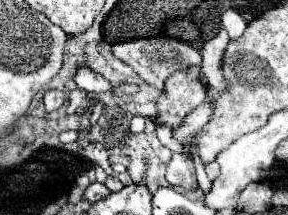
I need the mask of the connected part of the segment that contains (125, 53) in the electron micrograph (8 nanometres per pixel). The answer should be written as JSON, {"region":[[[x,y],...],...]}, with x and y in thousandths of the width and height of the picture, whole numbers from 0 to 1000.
{"region":[[[535,167],[535,177],[479,177],[479,186],[451,186],[451,195],[417,195],[417,205],[389,214],[389,251],[410,279],[424,279],[431,298],[458,307],[458,326],[493,372],[507,372],[521,400],[542,400],[542,409],[563,409],[576,363],[597,335],[639,326],[667,298],[681,298],[681,307],[701,298],[701,260],[674,214],[660,214],[632,186],[611,186],[611,177],[583,177],[583,167]]]}

